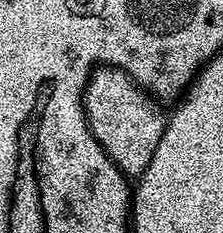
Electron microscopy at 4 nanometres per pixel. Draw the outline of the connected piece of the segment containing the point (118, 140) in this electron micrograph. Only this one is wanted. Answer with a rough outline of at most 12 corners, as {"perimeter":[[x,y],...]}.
{"perimeter":[[117,66],[82,101],[89,129],[128,178],[150,165],[167,120]]}

